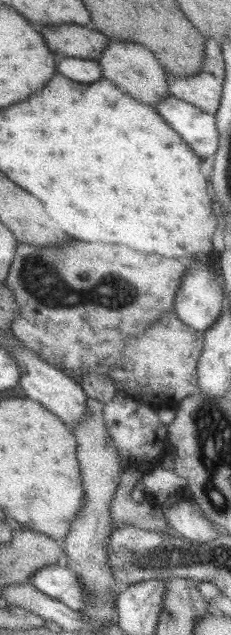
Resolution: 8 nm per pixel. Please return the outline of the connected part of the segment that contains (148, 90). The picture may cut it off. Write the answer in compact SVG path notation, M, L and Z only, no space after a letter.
M110 39L110 44L107 44L101 52L98 62L103 70L104 77L110 79L136 100L154 107L156 101L162 100L170 94L164 67L157 61L155 54L144 45Z

